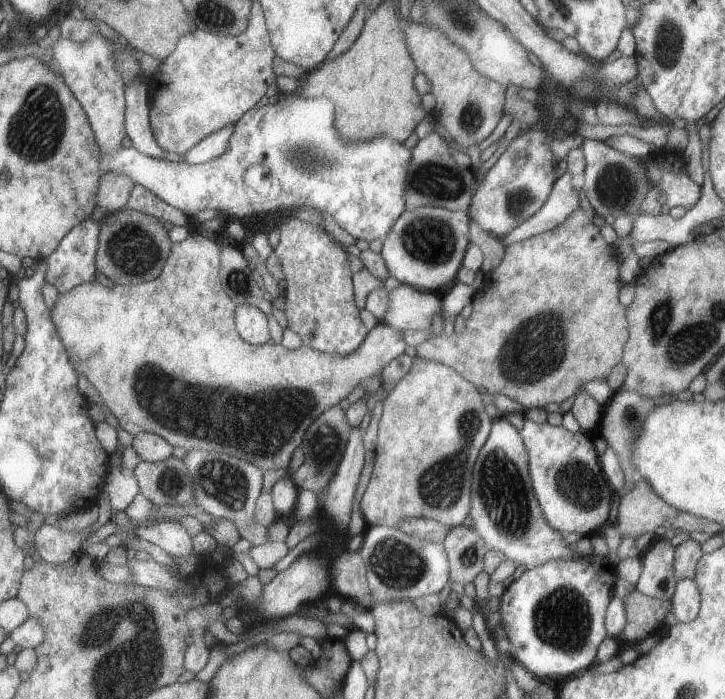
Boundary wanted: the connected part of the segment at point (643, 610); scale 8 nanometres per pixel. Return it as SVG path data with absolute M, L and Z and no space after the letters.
M634 588L622 600L626 606L626 626L622 637L632 647L647 636L657 634L672 608L669 600L650 598Z

